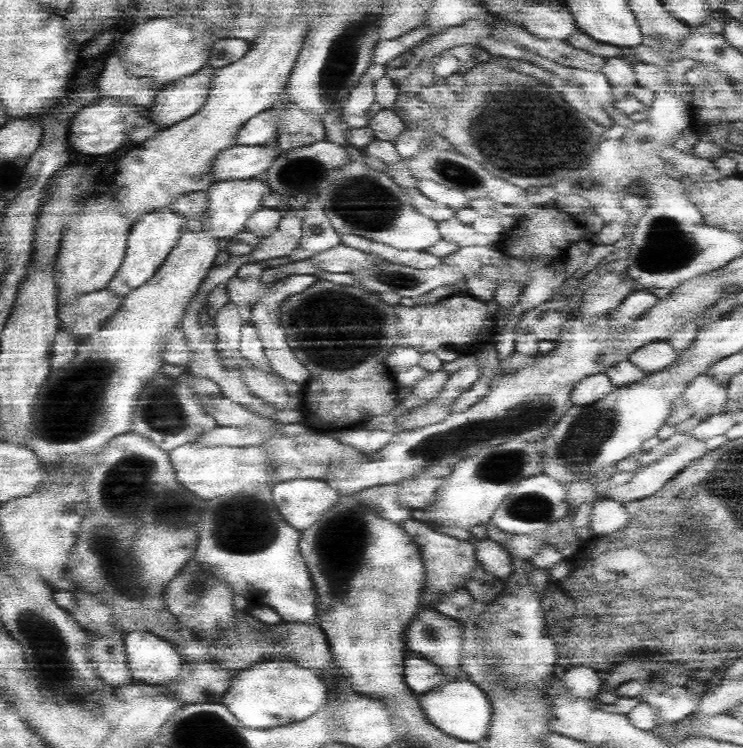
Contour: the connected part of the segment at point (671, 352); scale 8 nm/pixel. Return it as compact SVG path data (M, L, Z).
M653 341L629 354L629 361L646 373L660 372L672 366L679 358L679 351L668 341Z

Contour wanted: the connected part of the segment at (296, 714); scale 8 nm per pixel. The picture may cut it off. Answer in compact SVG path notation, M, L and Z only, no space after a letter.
M272 655L264 656L256 664L236 671L223 696L222 702L232 710L232 715L250 728L270 728L296 723L316 715L320 708L330 703L328 686L316 670L304 667L296 663L296 660Z

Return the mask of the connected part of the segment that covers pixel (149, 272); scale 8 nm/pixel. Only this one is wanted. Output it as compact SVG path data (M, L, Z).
M169 207L158 208L142 216L129 232L124 262L107 288L126 295L132 292L132 289L146 284L164 264L172 249L178 246L186 233L186 226L188 226L188 217Z

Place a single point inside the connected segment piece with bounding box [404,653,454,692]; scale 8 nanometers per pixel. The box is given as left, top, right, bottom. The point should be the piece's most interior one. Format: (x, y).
(421, 675)

